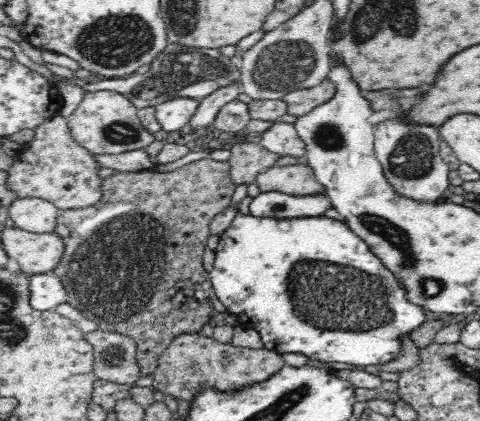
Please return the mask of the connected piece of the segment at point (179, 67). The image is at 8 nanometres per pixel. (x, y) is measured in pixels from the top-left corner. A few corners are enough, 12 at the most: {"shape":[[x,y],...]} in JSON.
{"shape":[[168,40],[145,76],[83,85],[138,109],[201,100],[240,80],[219,49]]}

